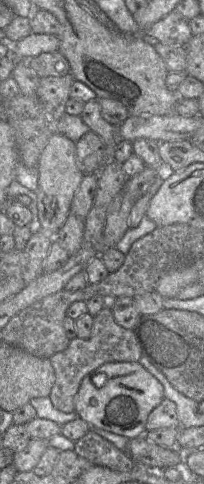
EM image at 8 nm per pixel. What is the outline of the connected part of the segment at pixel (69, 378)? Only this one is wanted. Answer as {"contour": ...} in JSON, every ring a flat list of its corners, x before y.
{"contour":[[103,308,94,316,91,334,88,338,72,339,65,350,49,358,55,372,55,382,49,398,58,410,64,413,74,412,75,397,84,377,106,363,138,362,141,357,141,348,135,332,117,324,111,309]]}

